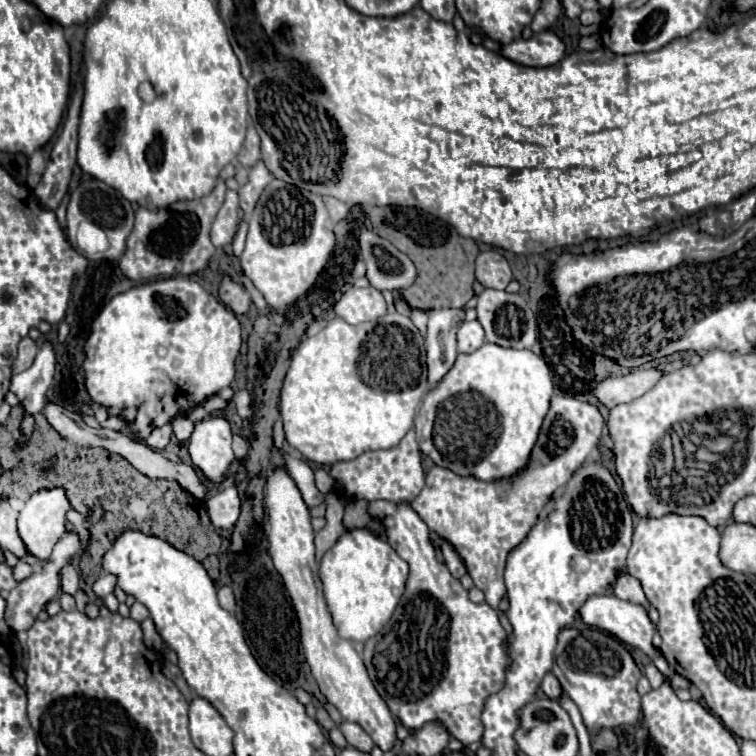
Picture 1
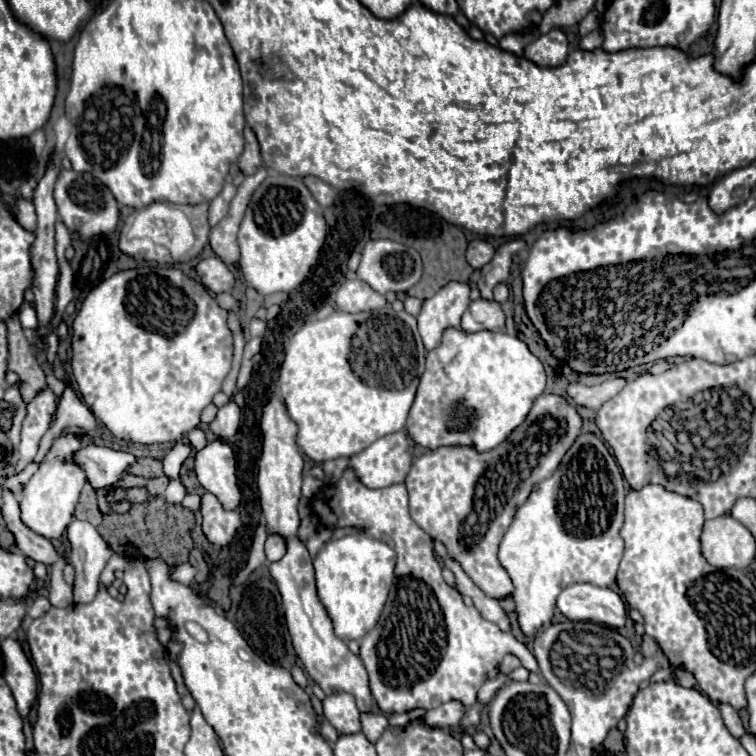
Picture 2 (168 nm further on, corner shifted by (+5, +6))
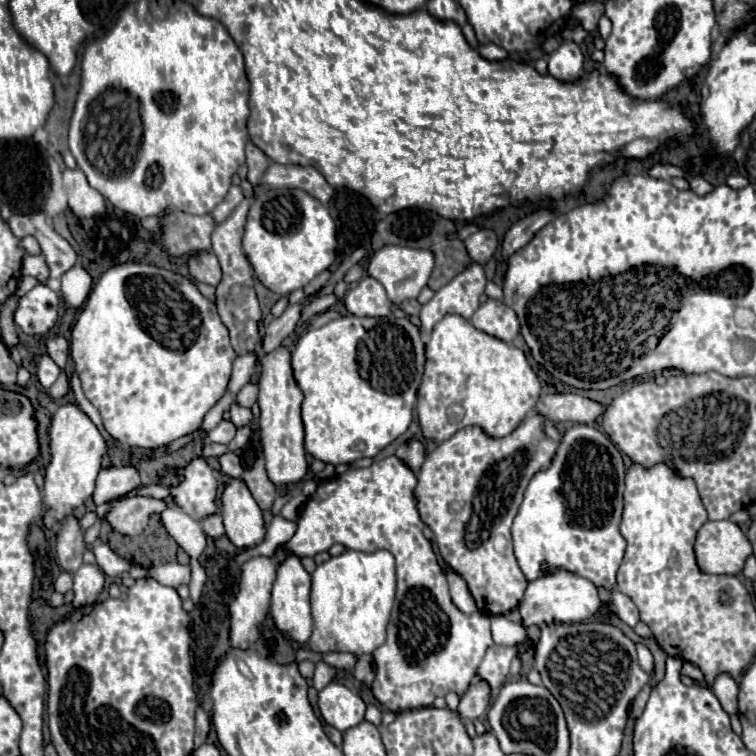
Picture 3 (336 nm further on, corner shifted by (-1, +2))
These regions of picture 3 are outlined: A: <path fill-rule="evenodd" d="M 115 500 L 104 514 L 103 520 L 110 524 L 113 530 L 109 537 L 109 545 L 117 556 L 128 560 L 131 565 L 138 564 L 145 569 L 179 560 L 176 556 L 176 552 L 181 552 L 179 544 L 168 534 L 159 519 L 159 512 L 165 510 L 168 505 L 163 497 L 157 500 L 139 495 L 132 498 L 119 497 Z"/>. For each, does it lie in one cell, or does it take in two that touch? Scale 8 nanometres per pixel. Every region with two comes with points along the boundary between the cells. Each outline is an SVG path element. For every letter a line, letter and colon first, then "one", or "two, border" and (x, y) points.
A: two, border (158, 515), (153, 514), (148, 519), (145, 528), (138, 535), (128, 536), (112, 531)

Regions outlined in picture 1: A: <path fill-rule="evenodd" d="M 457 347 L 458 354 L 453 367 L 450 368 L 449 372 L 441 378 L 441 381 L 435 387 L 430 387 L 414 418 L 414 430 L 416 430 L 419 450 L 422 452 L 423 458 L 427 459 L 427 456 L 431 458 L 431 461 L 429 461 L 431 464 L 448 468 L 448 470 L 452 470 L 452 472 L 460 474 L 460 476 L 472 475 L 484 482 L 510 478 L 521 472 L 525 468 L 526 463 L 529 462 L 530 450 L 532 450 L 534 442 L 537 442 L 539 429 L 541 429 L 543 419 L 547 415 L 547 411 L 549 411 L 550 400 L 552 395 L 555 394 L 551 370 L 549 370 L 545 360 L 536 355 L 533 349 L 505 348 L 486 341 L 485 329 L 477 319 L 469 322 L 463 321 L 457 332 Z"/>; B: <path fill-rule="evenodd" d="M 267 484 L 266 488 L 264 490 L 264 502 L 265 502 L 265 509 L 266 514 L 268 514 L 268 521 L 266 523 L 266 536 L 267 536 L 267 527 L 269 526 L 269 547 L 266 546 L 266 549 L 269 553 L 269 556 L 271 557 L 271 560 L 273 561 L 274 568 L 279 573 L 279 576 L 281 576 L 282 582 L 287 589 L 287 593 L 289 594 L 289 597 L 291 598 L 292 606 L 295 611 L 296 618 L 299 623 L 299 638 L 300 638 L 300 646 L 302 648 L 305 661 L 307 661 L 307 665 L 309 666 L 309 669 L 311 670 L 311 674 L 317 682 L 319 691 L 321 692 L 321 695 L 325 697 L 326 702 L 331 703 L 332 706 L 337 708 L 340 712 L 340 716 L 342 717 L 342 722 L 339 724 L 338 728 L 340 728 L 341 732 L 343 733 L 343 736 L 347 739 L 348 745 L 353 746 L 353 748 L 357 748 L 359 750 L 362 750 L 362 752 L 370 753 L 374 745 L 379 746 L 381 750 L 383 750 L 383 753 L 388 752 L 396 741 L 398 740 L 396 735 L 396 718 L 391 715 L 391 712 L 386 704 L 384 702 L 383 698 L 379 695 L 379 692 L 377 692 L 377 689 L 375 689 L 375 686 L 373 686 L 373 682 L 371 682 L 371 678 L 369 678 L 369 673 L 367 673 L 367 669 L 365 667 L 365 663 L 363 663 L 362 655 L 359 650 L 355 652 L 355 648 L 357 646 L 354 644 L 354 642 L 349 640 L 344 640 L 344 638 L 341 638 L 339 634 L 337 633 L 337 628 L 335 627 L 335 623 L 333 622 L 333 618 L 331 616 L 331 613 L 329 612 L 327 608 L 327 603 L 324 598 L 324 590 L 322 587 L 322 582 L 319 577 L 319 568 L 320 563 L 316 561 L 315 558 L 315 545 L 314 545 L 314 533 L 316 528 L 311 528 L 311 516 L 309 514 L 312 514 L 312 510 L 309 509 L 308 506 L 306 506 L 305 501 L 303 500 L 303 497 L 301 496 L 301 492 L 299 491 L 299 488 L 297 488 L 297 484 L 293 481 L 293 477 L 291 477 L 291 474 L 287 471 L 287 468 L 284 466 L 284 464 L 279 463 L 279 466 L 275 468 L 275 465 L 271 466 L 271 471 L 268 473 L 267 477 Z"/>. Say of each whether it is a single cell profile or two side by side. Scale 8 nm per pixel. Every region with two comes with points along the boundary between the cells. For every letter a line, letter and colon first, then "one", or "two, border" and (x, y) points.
A: two, border (486, 341), (469, 353), (458, 352)
B: two, border (343, 719), (354, 721), (370, 737), (374, 744)

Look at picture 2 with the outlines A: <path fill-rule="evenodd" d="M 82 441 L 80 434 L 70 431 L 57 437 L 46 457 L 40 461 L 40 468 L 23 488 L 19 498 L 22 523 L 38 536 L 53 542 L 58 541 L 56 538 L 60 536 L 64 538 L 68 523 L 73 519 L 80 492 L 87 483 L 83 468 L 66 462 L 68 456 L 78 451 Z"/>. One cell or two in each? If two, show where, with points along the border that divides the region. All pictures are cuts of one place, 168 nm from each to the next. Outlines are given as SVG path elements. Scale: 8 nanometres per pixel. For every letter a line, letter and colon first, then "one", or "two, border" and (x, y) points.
A: one

